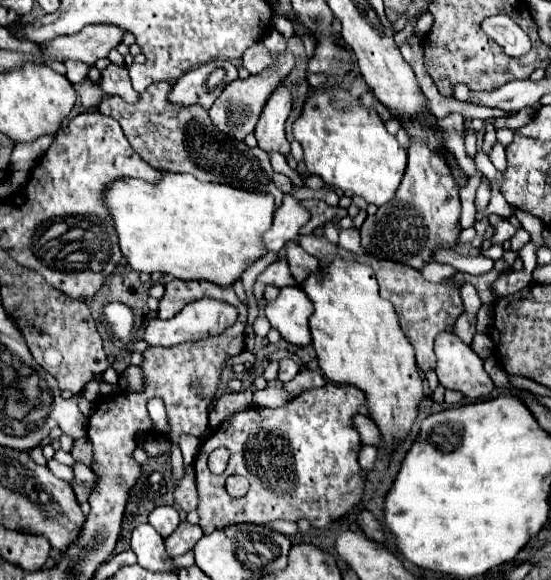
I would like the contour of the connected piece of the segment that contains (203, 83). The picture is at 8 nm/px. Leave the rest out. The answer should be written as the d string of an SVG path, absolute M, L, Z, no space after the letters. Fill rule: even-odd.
M221 59L209 61L209 63L193 69L193 71L189 71L189 73L185 73L185 75L173 85L173 89L171 89L171 93L169 93L169 101L179 103L179 105L193 105L193 103L197 103L197 105L203 105L205 109L209 109L211 103L217 99L219 91L221 91L227 83L235 81L237 77L239 77L239 75L237 75L237 67L235 67L233 63L221 61ZM219 67L225 69L227 75L225 75L223 83L221 83L215 91L209 91L209 89L207 89L207 79L209 79L209 75L211 75L215 69L219 69Z

